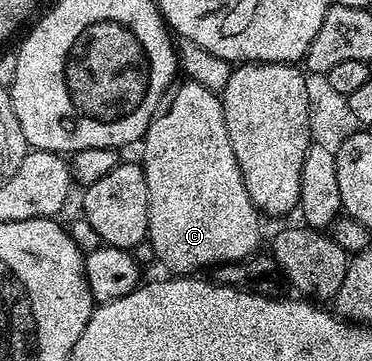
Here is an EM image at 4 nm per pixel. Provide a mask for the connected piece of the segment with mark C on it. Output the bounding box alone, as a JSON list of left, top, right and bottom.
[140,80,262,276]

